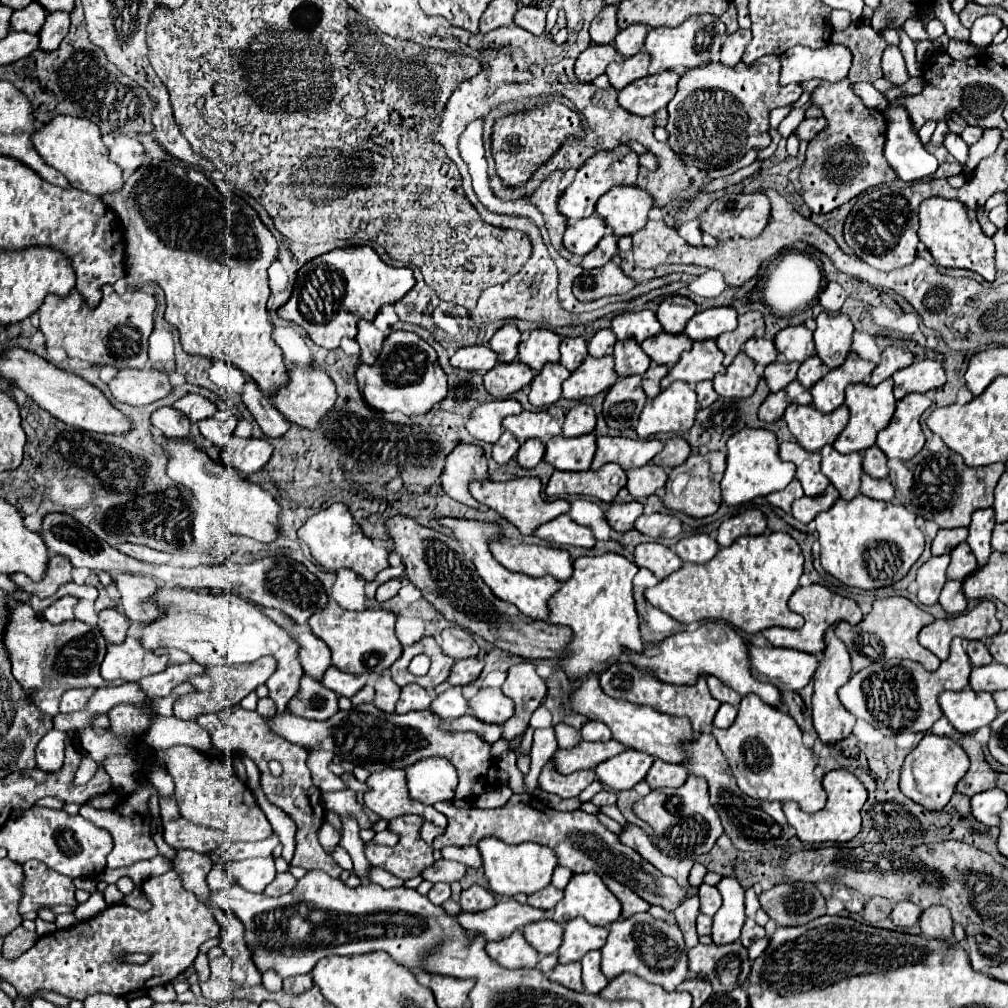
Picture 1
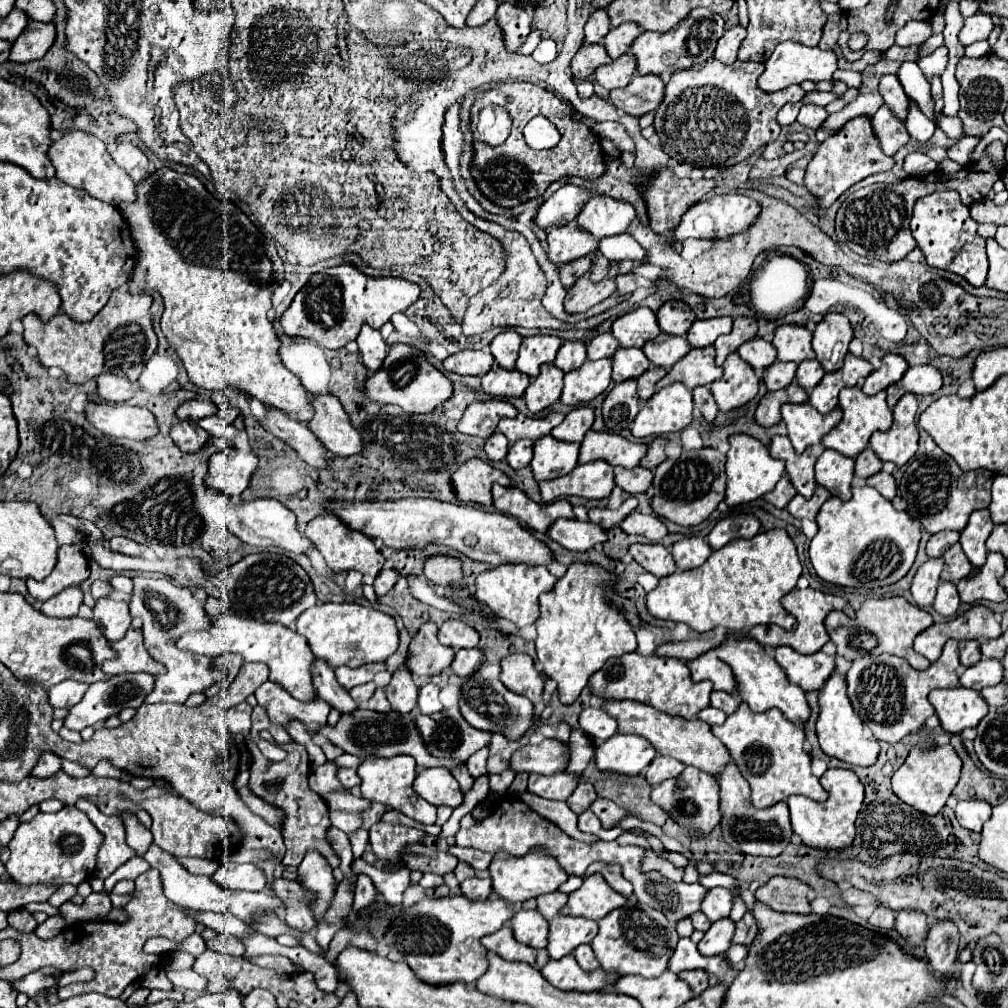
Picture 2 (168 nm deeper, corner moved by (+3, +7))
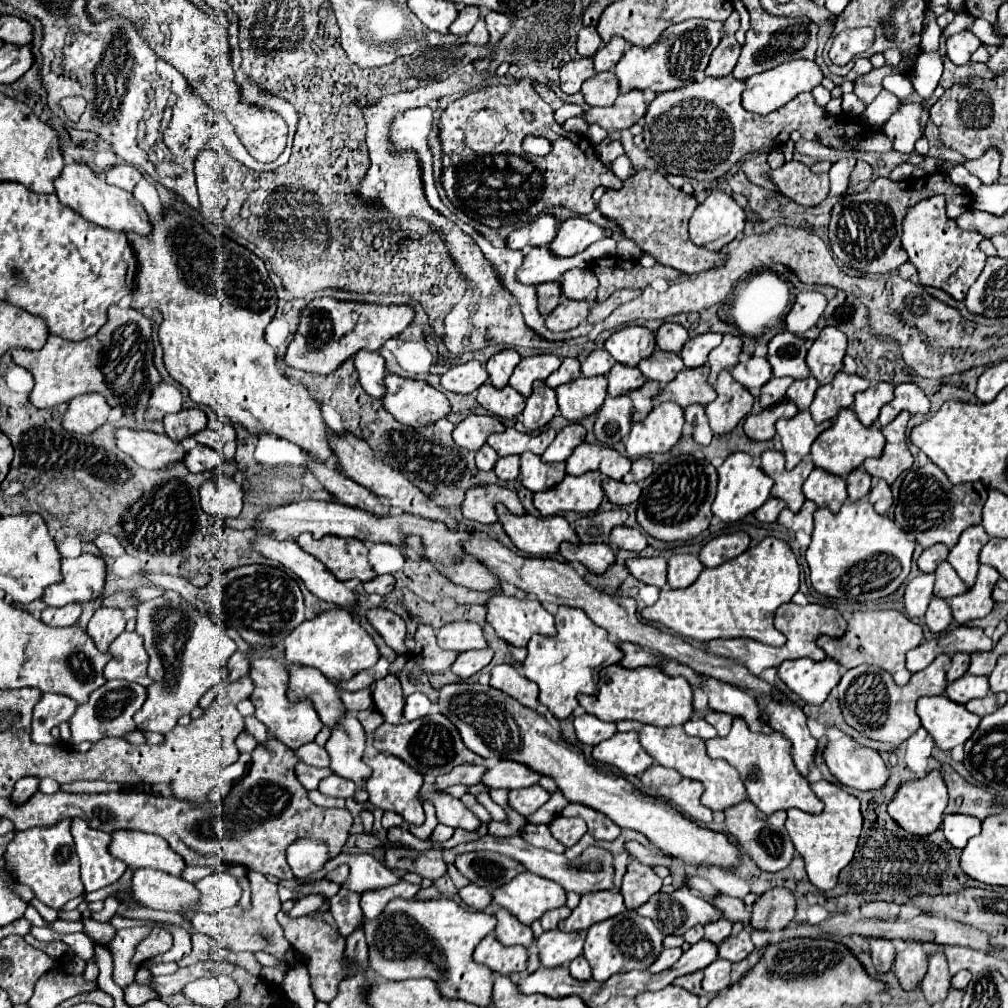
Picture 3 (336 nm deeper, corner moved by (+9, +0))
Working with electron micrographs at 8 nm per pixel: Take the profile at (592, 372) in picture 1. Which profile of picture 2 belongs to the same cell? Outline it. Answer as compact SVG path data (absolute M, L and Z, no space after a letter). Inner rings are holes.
M611 359L585 361L579 369L565 373L561 403L579 407L599 397L611 383Z

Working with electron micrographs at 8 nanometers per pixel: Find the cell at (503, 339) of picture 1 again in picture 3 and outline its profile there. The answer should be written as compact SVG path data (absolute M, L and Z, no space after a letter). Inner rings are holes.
M507 348L507 350L501 350L501 352L493 354L493 356L489 358L489 362L485 364L485 368L487 368L487 372L489 372L491 384L497 386L497 388L507 386L509 376L511 376L513 368L519 364L519 360L521 360L521 356L519 356L519 352L513 350L513 348Z

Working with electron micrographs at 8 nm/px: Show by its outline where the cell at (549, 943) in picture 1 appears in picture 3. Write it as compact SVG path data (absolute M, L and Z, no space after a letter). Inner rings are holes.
M499 910L497 914L497 928L495 928L495 936L501 944L505 946L525 946L531 948L531 944L535 942L533 930L527 924L521 924L513 914L509 914L507 910Z

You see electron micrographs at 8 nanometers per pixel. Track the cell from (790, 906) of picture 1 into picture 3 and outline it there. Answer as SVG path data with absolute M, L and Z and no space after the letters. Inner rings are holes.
M771 888L753 904L751 924L757 930L781 930L795 916L795 896L789 888Z

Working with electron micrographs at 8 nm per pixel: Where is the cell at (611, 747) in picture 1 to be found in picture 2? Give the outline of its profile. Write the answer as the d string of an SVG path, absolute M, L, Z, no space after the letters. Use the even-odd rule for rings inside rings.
M543 739L541 743L533 745L527 743L517 749L511 757L509 769L515 773L539 773L539 775L553 775L565 771L569 761L569 747L557 739Z

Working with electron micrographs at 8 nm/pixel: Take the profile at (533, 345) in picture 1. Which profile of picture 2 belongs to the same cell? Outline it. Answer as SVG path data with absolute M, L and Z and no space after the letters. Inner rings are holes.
M533 335L523 339L517 359L517 371L529 375L531 379L537 377L539 367L543 363L555 361L559 347L561 347L561 339L555 335Z

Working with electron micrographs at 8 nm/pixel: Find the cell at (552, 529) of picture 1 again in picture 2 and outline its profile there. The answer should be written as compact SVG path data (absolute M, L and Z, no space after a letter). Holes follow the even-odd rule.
M559 519L547 533L553 541L569 551L587 551L607 541L607 535L595 523L583 523L577 519Z

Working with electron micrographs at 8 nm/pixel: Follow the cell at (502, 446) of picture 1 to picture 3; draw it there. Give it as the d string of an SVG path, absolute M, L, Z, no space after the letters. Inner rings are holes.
M485 444L485 446L481 446L479 450L477 450L477 468L479 470L491 470L493 466L495 466L495 462L497 462L497 452L489 446L489 444Z

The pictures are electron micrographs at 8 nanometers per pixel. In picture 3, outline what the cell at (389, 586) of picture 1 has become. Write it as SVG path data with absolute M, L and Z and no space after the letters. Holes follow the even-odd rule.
M385 574L385 576L377 576L375 580L369 580L363 584L365 592L367 594L379 594L379 596L385 596L393 590L395 586L395 578L391 574Z

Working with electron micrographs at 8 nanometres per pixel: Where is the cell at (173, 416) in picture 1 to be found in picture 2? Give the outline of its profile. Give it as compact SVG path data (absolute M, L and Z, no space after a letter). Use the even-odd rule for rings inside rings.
M177 421L171 427L171 437L177 443L177 447L185 453L197 453L209 441L209 433L199 429L199 425L195 421L181 421L181 423Z

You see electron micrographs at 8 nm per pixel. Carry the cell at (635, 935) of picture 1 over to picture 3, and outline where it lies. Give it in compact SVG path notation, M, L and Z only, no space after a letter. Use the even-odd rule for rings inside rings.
M625 910L619 916L613 916L605 922L597 922L587 930L587 940L585 940L585 950L583 956L589 960L591 970L593 970L593 980L605 982L609 976L619 974L619 972L629 972L629 970L647 970L657 956L663 952L663 932L645 916L639 916L635 910Z

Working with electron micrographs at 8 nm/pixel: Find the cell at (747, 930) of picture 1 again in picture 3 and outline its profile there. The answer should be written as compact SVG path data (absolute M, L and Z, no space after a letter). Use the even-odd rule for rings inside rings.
M741 930L737 936L729 936L719 944L719 956L729 960L729 962L739 962L745 956L749 956L755 950L751 936L747 930Z

